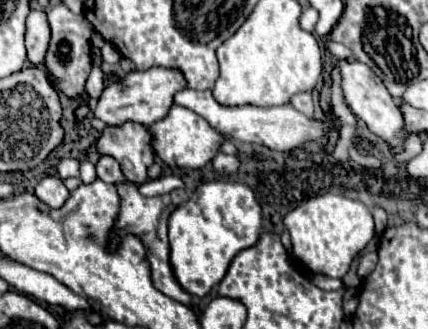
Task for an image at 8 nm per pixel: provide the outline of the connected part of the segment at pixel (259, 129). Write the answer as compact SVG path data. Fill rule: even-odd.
M185 88L175 94L175 104L185 106L193 110L195 114L203 116L217 132L229 134L233 140L239 142L251 142L251 144L263 144L269 150L275 152L291 152L293 148L299 148L307 142L317 142L323 136L327 136L331 130L341 130L341 120L329 112L323 118L307 118L305 114L299 114L291 106L273 106L273 108L259 108L259 106L219 106L211 94L211 90L191 90Z

